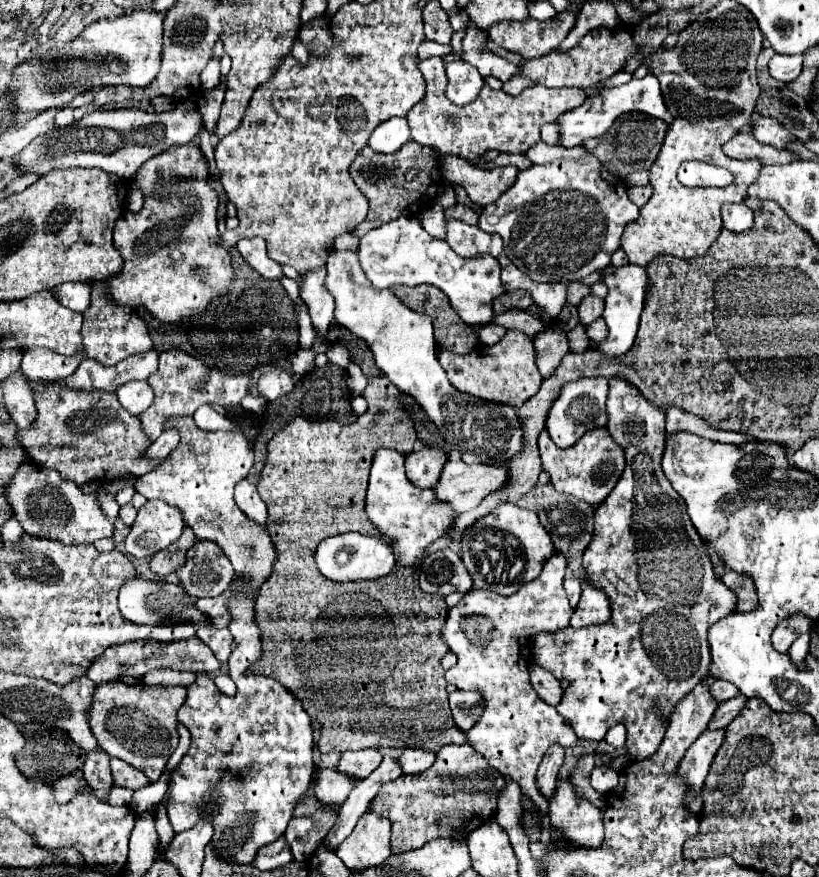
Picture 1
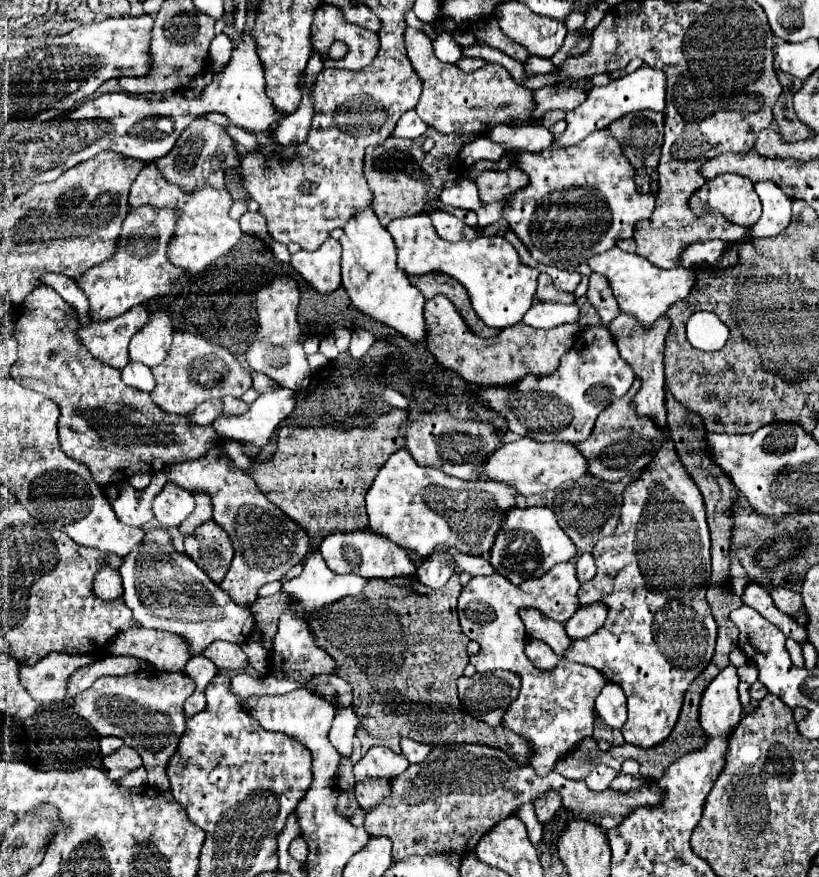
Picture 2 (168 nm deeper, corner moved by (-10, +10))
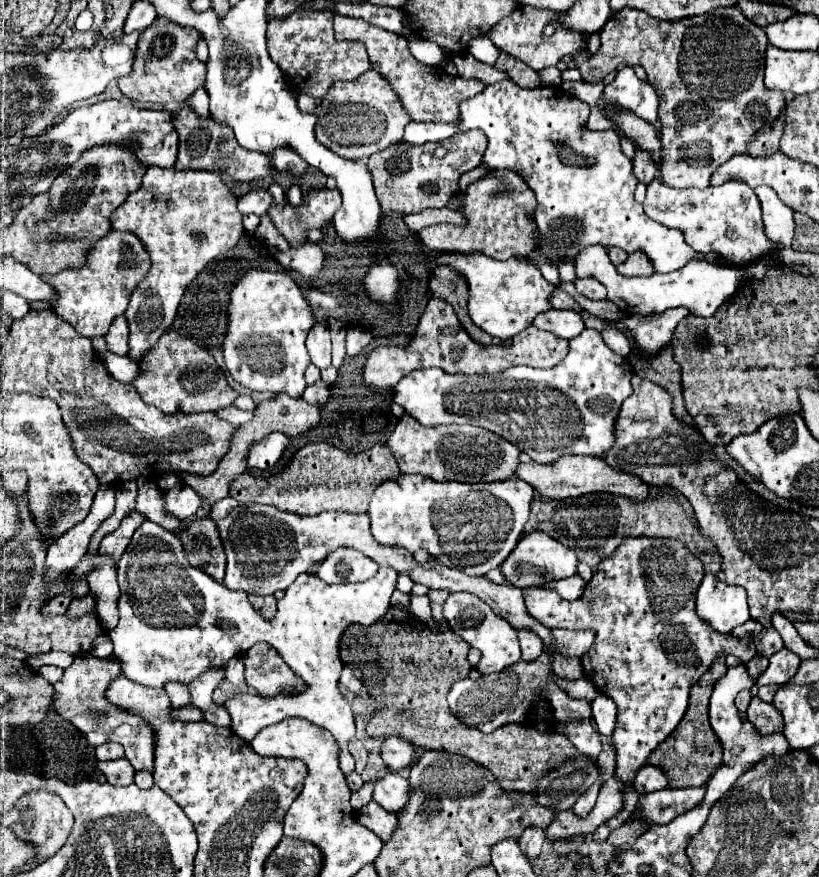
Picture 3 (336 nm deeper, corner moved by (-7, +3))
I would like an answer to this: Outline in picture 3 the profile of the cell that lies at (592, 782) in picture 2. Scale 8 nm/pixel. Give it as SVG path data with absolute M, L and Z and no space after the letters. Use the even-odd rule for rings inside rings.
M597 780L589 790L585 790L585 792L581 794L581 798L579 798L579 800L575 802L575 806L573 806L573 812L579 814L579 816L587 816L587 814L591 812L591 808L595 806L595 802L597 802L599 788L601 788L601 780Z

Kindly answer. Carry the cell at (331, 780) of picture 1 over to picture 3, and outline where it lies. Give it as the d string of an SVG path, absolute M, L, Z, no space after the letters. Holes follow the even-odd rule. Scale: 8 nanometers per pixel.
M369 802L359 814L357 820L373 830L381 840L389 840L391 832L393 832L393 824L397 824L397 816L393 812L387 812L385 808L381 808L377 802Z

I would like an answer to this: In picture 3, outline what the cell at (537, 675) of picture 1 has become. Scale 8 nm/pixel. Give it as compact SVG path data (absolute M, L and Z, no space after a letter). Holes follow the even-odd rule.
M517 632L517 634L519 634L519 642L521 642L521 658L525 662L537 660L543 654L541 640L537 640L537 636L531 632Z

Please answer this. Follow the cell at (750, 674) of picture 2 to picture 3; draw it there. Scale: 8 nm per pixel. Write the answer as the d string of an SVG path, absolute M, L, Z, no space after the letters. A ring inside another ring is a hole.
M753 656L749 662L745 662L745 668L747 668L747 674L757 680L765 670L767 670L767 658L765 656Z

